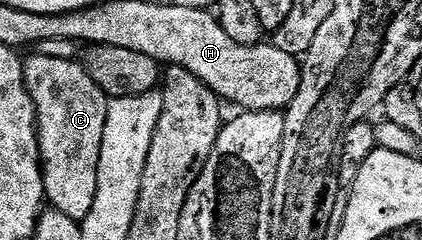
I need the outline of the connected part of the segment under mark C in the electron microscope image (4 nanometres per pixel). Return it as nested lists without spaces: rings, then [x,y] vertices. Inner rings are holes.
[[[36,53],[28,54],[23,64],[23,76],[25,77],[25,85],[29,89],[29,93],[33,97],[33,105],[37,113],[37,121],[39,122],[39,158],[43,165],[43,189],[45,199],[54,210],[65,213],[65,217],[81,221],[85,217],[89,217],[89,209],[93,209],[93,197],[97,193],[97,165],[101,161],[101,137],[105,137],[105,117],[107,116],[107,104],[109,97],[104,91],[95,84],[93,77],[89,77],[86,66],[82,62],[71,60],[57,60],[54,57],[45,57]]]

